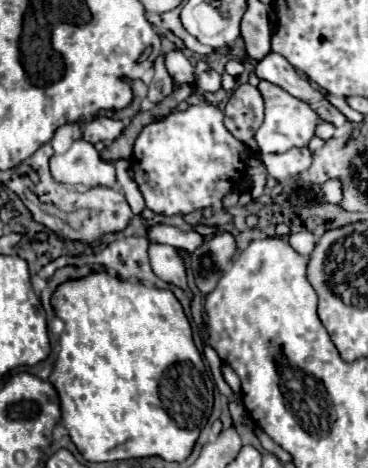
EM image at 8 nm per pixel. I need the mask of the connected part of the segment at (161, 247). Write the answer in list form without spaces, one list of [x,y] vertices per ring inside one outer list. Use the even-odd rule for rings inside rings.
[[[150,242],[148,246],[148,256],[150,256],[150,264],[152,270],[158,278],[162,278],[168,284],[174,284],[182,290],[188,290],[186,284],[186,266],[182,262],[182,258],[178,256],[176,248],[168,246],[168,244],[154,244]]]

